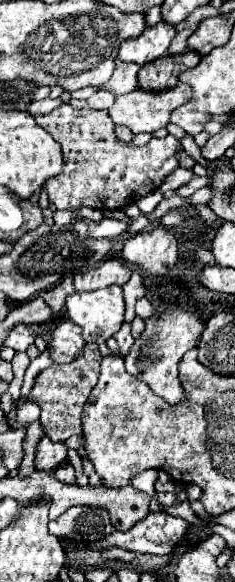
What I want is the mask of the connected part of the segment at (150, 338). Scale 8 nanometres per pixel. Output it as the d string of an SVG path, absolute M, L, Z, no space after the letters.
M168 306L160 318L146 320L146 330L134 342L130 354L124 358L126 372L146 382L156 396L162 397L170 405L186 402L178 378L178 362L188 350L196 346L202 332L204 332L204 322L188 306Z

